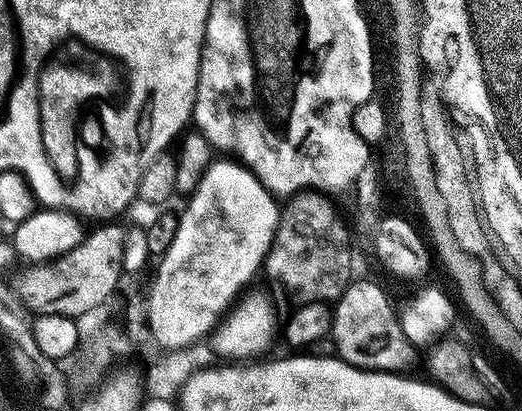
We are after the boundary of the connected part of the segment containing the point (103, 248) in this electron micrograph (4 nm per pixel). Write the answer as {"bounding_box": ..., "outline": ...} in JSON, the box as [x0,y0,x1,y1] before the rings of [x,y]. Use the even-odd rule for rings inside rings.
{"bounding_box":[17,222,126,320],"outline":[[[105,222],[98,225],[97,230],[91,231],[71,251],[67,251],[55,261],[42,266],[28,268],[19,278],[17,293],[28,311],[35,314],[65,316],[75,320],[96,306],[99,301],[106,298],[114,288],[120,285],[123,276],[123,258],[126,229],[120,227],[117,222]]]}

